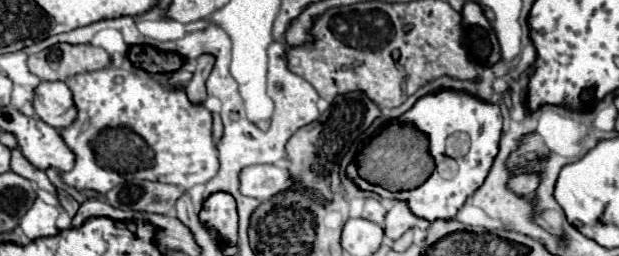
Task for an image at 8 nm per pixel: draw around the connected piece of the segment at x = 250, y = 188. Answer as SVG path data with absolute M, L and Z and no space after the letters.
M253 165L241 171L243 195L265 201L273 195L281 195L281 191L289 191L289 187L295 187L295 183L287 169L279 169L275 165Z

